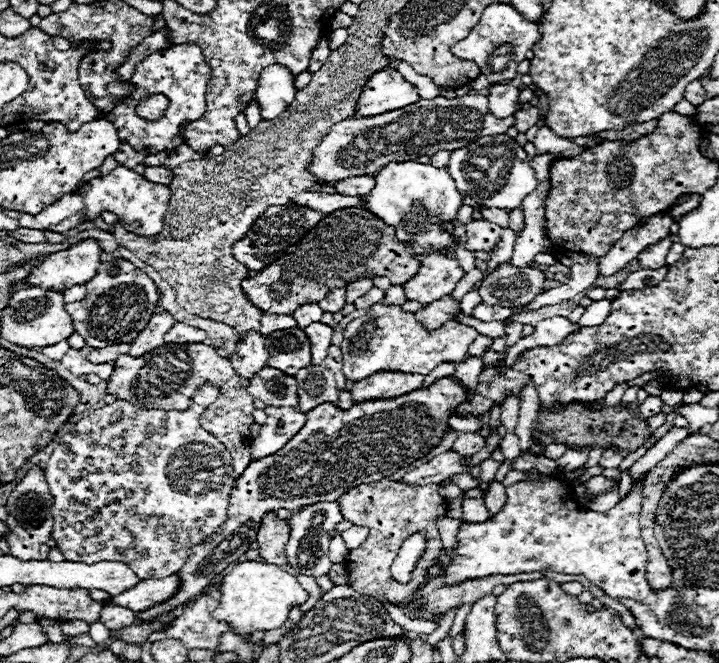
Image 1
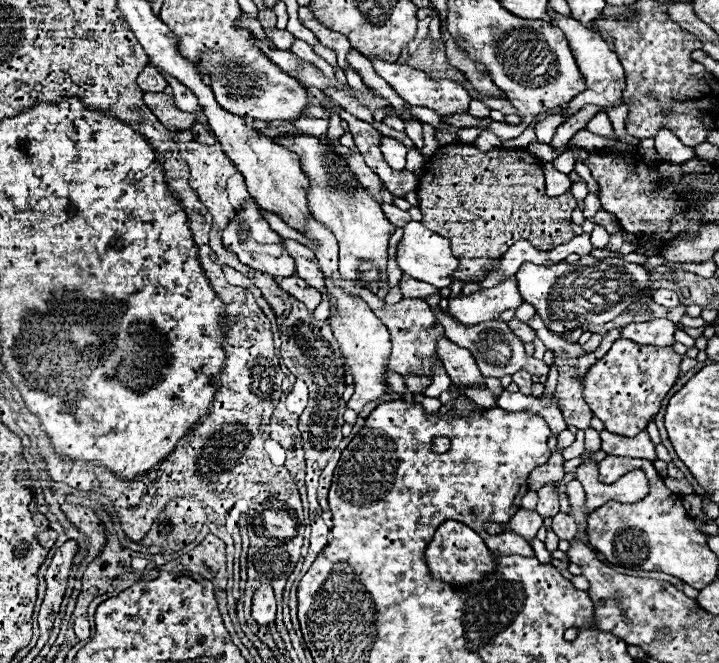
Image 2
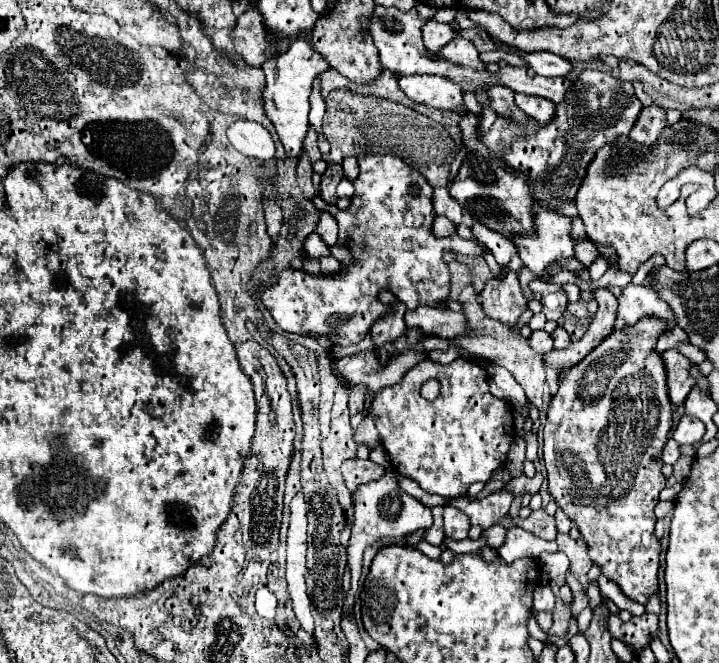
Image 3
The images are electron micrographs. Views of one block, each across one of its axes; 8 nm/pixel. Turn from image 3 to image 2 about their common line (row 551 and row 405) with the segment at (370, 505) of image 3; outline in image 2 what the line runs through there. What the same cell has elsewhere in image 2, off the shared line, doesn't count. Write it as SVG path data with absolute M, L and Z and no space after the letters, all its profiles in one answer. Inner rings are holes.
M324 278L324 284L328 290L328 302L330 302L330 318L328 318L330 328L334 332L336 342L340 344L344 366L354 380L354 394L348 402L348 408L354 412L362 412L362 408L368 402L374 402L388 392L384 374L388 370L386 362L390 356L390 334L388 334L388 328L380 322L380 318L368 308L368 304L362 298L344 292L340 286L334 284L332 278Z

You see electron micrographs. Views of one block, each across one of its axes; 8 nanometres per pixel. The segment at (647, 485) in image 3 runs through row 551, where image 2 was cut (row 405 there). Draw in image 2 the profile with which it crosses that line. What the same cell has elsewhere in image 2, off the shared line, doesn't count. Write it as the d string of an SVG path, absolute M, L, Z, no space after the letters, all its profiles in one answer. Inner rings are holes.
M618 338L612 348L596 360L582 378L584 400L602 420L604 428L620 436L636 436L646 430L646 424L658 414L668 390L678 380L678 356L670 346L642 346L626 338Z

